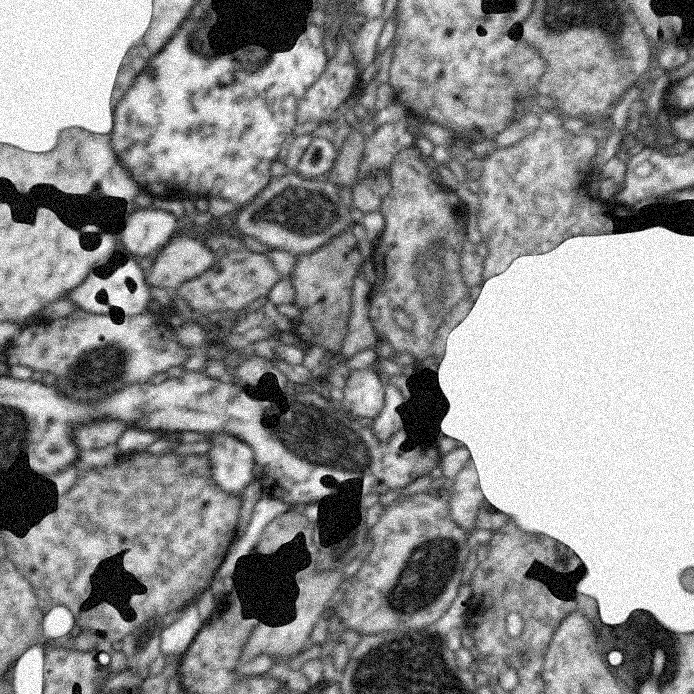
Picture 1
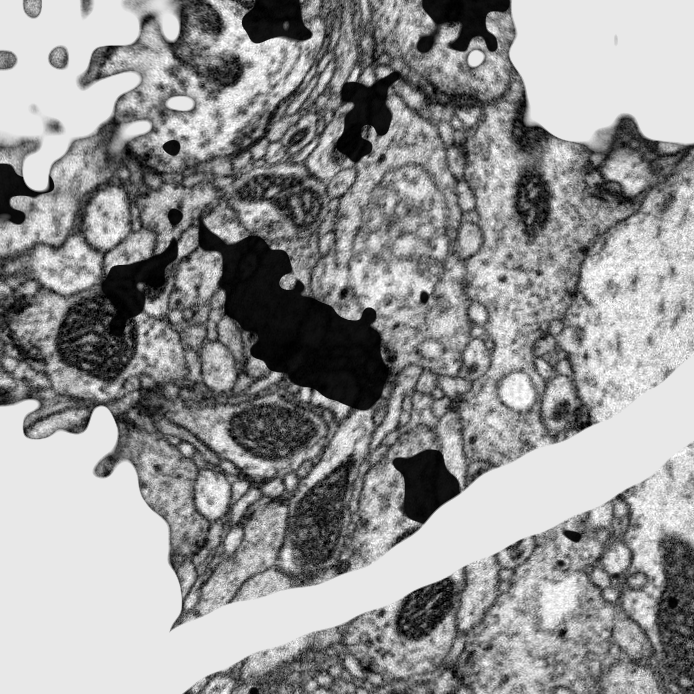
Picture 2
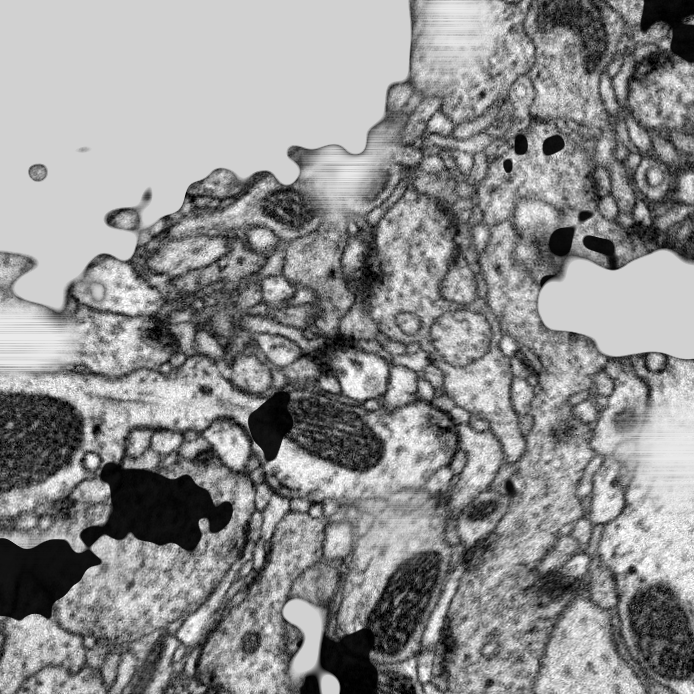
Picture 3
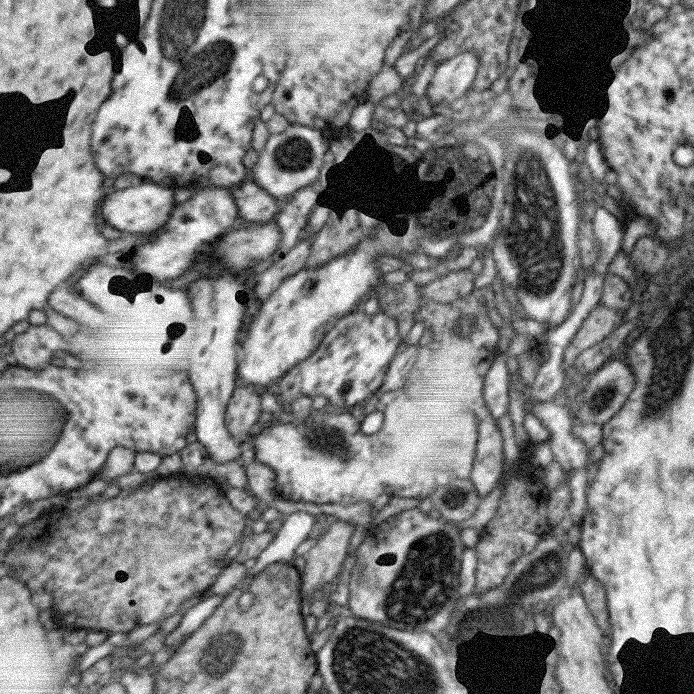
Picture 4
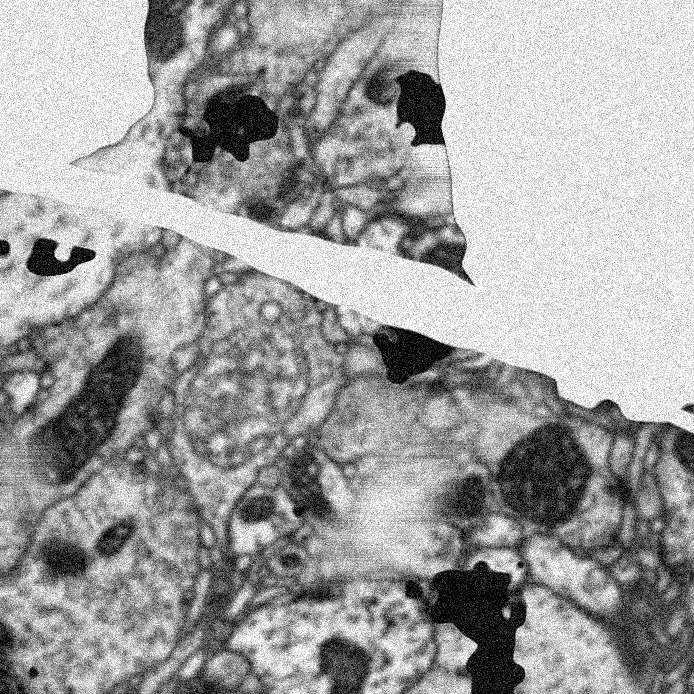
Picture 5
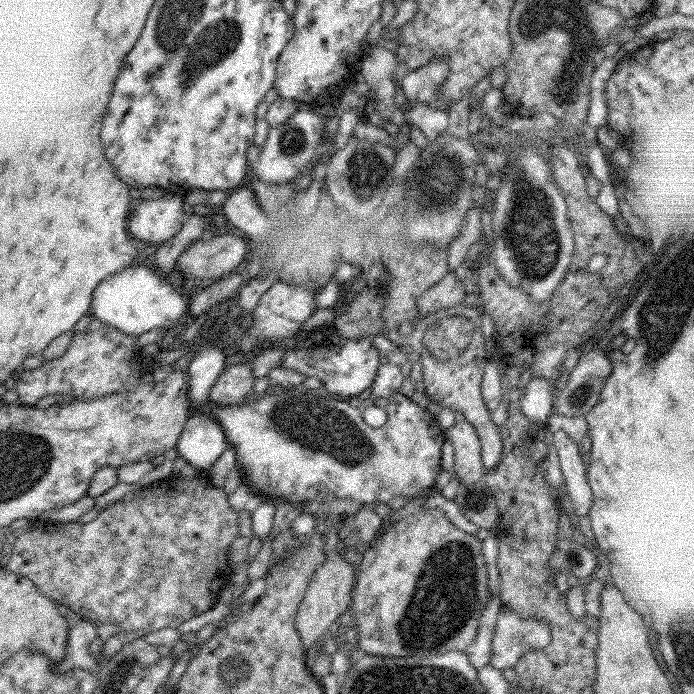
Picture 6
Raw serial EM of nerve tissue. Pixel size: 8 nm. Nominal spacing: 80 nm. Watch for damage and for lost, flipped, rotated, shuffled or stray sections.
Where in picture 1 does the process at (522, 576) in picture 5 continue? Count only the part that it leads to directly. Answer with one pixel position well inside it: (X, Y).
(146, 232)

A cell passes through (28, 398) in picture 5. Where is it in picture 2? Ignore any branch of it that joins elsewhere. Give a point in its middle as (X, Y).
(618, 169)

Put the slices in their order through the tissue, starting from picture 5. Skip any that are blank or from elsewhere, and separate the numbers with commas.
5, 2, 1, 3, 6, 4

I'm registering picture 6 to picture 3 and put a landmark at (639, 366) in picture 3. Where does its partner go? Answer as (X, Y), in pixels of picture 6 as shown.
(598, 348)

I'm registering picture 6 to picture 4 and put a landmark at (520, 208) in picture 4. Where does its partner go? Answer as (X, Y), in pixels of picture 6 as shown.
(505, 210)

